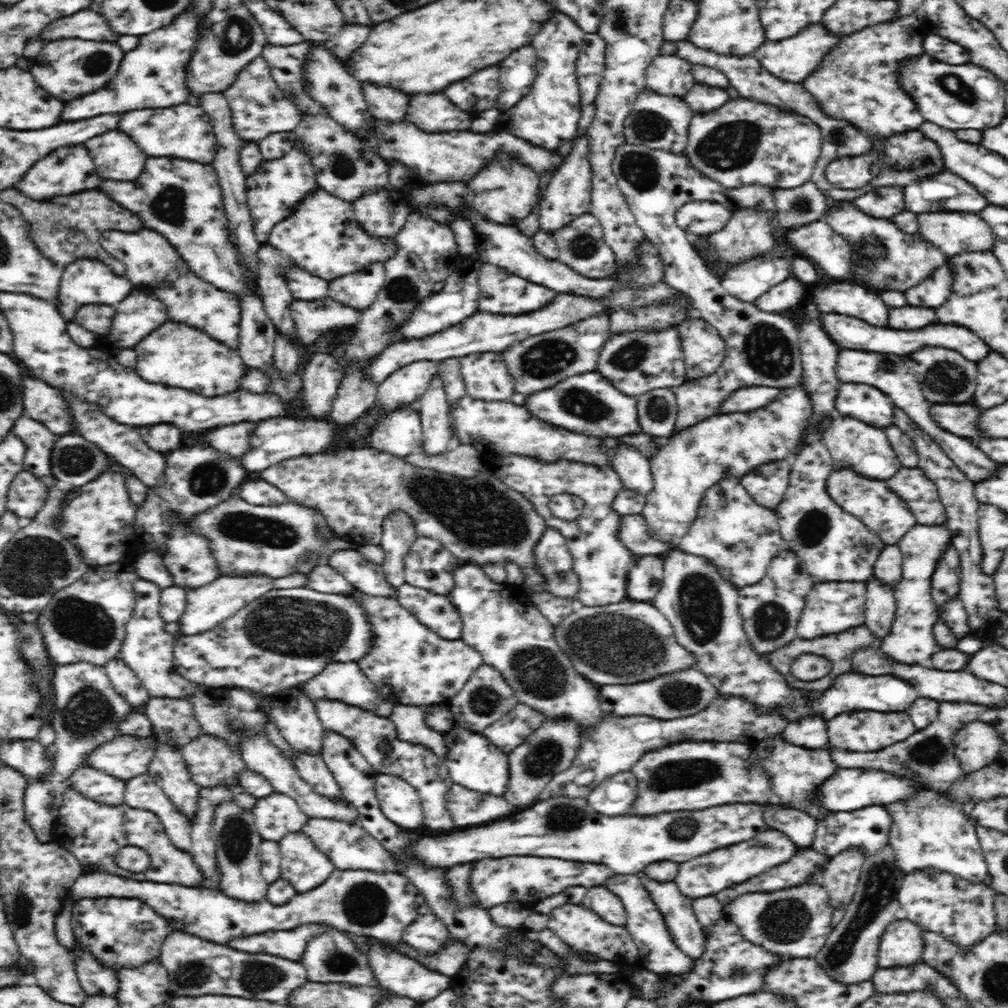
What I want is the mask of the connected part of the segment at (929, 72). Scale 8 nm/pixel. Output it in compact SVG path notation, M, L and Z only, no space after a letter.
M928 54L902 60L898 64L898 84L906 94L910 94L916 108L925 121L950 130L984 130L994 128L1007 115L1005 109L1006 87L989 70L972 63L951 65L934 62Z

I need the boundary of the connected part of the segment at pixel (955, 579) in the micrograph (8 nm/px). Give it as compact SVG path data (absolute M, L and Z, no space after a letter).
M952 543L938 560L936 570L931 578L931 595L935 607L940 609L944 602L952 600L959 594L961 583L961 564L958 551Z

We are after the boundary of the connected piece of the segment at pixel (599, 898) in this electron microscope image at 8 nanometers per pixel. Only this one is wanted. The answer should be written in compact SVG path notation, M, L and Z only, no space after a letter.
M602 886L590 888L582 906L590 908L592 912L596 912L600 918L604 918L606 922L610 922L614 926L624 926L626 924L626 912L624 912L622 902Z

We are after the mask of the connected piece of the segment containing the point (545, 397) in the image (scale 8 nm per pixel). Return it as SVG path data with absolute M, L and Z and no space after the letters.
M598 371L577 374L558 382L558 386L528 395L524 406L540 420L562 426L578 434L600 438L628 437L645 433L641 429L637 413L638 397L626 395Z

